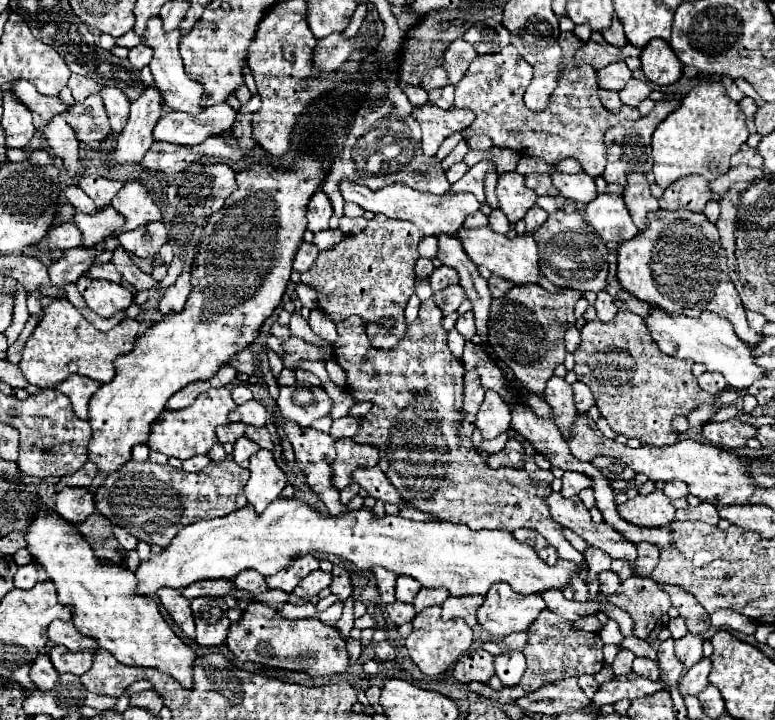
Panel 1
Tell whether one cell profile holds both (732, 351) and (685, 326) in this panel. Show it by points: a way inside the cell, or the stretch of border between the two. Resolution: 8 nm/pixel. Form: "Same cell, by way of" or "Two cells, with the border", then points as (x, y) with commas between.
Same cell, by way of (731, 352)

